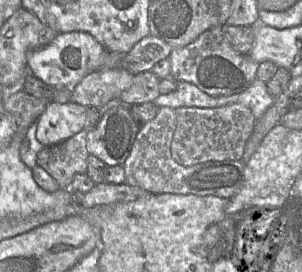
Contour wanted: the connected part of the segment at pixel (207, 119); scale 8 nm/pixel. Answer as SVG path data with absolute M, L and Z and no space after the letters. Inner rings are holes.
M242 104L216 108L180 107L175 110L176 128L171 141L172 158L190 167L208 161L243 160L245 146L256 124L251 110Z

